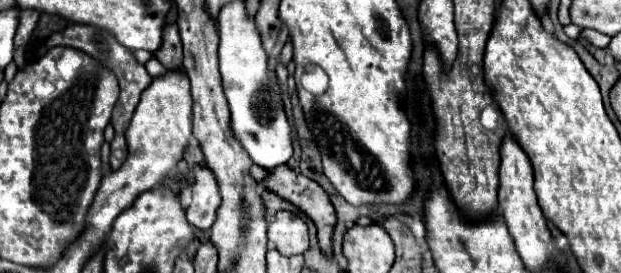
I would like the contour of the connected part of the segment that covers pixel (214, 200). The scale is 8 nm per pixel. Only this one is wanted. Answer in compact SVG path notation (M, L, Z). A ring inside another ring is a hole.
M191 166L195 172L195 186L193 186L193 200L187 208L187 220L197 230L209 230L215 222L217 208L221 204L217 180L209 168Z

